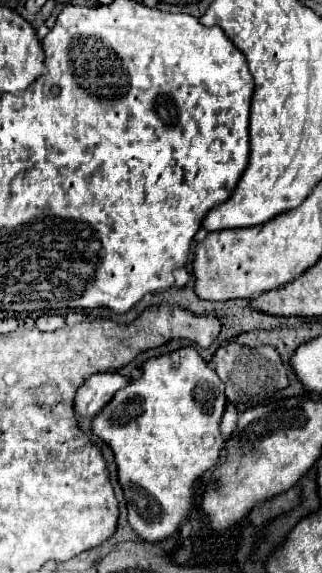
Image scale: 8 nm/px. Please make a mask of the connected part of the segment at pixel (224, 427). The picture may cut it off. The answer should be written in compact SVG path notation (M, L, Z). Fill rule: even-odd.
M229 403L225 409L225 415L223 415L223 421L221 421L221 431L225 437L229 437L235 431L235 427L237 427L237 409L235 409L235 405Z

